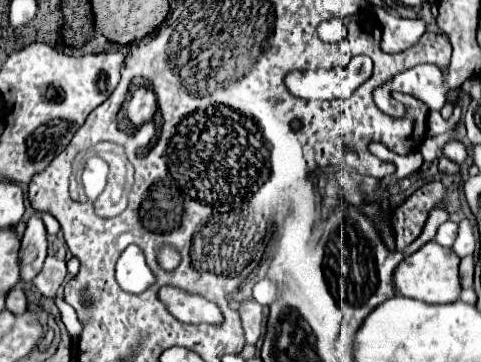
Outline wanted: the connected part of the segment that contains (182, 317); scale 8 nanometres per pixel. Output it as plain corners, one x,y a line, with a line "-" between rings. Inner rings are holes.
163,287
159,297
167,309
183,323
221,323
219,307
199,295
191,295
175,287

